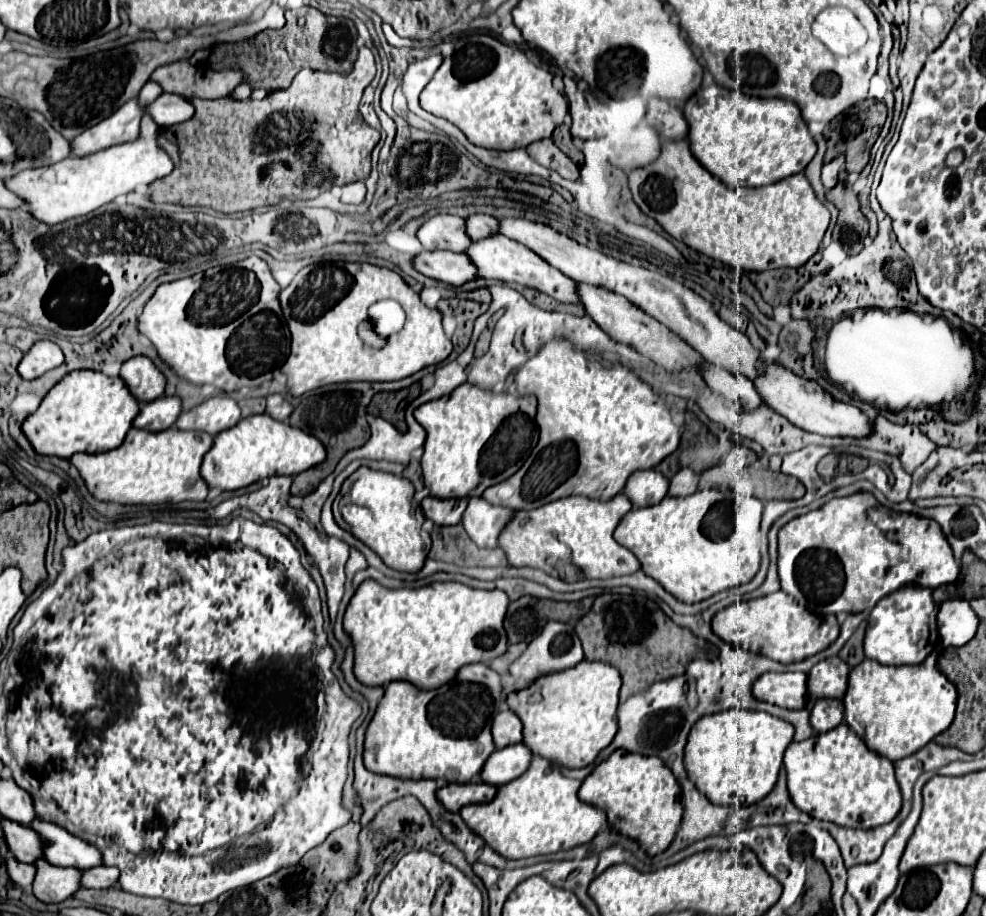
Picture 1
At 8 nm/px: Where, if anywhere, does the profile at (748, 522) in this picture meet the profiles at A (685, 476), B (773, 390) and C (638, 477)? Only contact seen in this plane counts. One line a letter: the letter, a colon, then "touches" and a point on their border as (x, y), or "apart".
A: touches (676, 496)
B: apart
C: touches (649, 506)

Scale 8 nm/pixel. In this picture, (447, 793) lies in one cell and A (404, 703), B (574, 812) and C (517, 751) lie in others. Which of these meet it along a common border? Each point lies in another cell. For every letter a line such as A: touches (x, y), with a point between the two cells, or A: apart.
A: touches (458, 782)
B: touches (479, 803)
C: touches (490, 783)

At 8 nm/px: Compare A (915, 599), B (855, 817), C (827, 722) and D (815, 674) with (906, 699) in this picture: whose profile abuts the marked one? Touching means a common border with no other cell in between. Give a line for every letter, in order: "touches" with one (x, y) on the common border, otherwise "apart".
A: touches (901, 664)
B: touches (865, 744)
C: touches (843, 710)
D: touches (846, 683)

